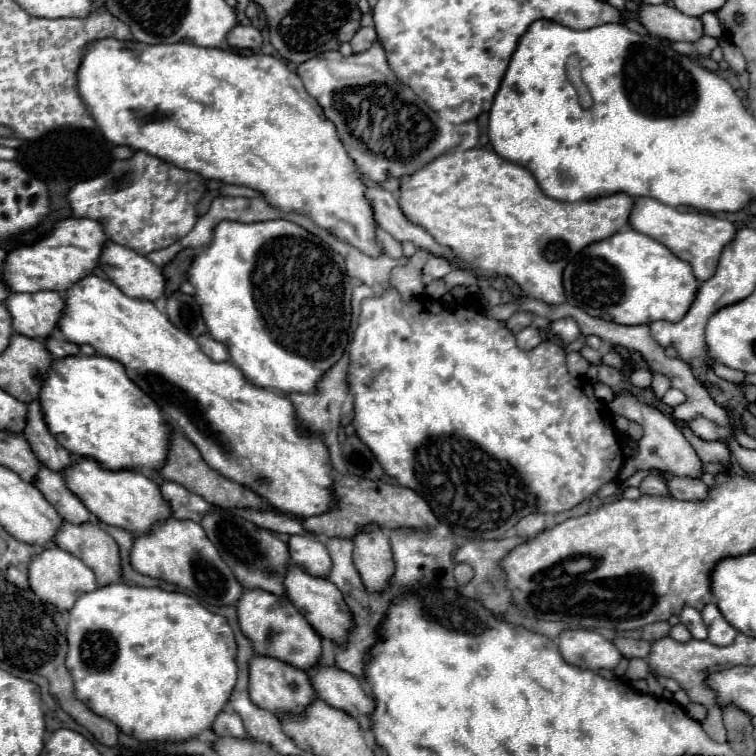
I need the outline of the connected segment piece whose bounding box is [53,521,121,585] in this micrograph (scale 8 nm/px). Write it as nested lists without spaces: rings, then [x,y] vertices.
[[[63,521],[53,541],[57,543],[57,547],[69,551],[71,555],[79,557],[87,567],[91,567],[99,585],[121,581],[119,547],[115,539],[109,533],[105,533],[99,525],[75,525]]]

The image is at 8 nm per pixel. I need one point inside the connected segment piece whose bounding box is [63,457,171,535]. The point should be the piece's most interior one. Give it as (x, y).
(126, 498)

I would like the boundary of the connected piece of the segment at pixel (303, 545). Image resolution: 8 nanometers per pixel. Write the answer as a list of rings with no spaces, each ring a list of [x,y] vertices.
[[[291,535],[287,541],[289,561],[299,565],[303,571],[323,577],[331,569],[331,557],[325,541],[317,535]]]

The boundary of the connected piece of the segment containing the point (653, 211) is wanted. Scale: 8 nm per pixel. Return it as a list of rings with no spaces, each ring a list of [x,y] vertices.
[[[635,197],[631,215],[629,215],[629,227],[653,237],[655,241],[663,243],[667,249],[671,249],[673,255],[679,259],[687,261],[693,269],[693,275],[699,281],[707,281],[719,263],[719,255],[723,247],[735,237],[735,225],[727,219],[721,219],[711,213],[697,213],[697,211],[687,211],[681,213],[669,205],[663,205],[655,199],[649,197]]]

